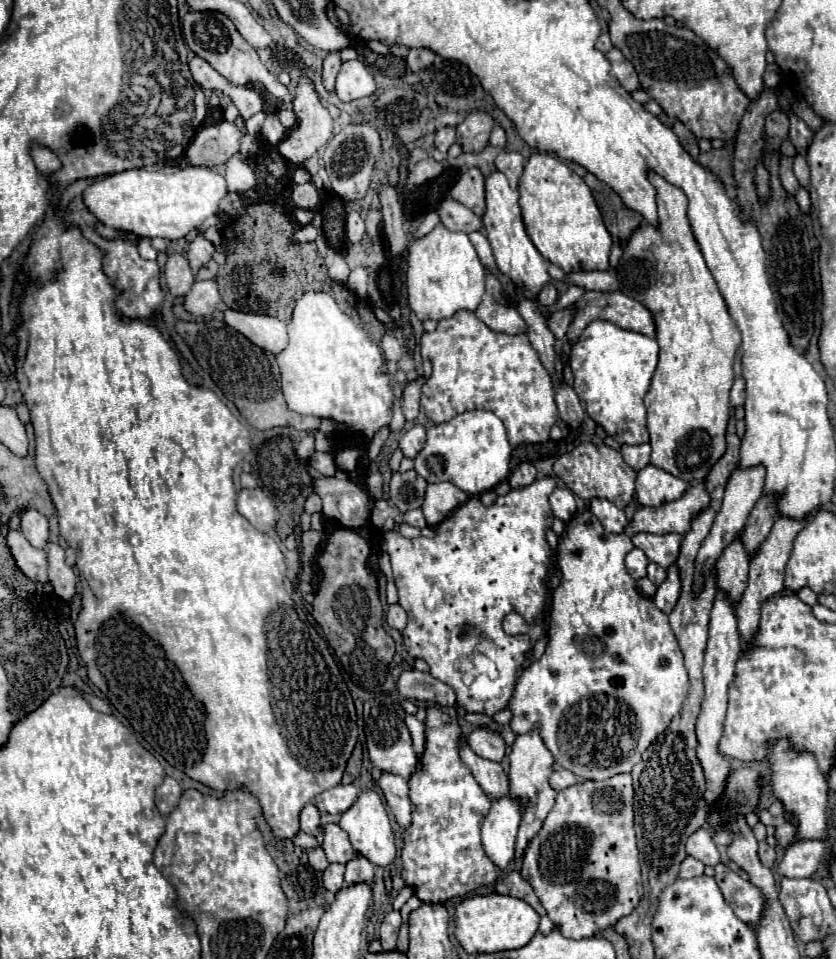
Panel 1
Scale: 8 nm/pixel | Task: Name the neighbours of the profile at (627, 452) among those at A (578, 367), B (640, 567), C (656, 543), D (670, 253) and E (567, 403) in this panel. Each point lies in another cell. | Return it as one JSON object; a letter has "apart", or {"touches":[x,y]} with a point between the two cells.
{"A":{"touches":[635,445]},"B":"apart","C":"apart","D":{"touches":[650,452]},"E":"apart"}

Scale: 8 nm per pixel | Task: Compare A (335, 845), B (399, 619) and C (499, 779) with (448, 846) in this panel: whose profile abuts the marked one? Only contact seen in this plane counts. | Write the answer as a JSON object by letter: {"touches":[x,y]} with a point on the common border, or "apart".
{"A":"apart","B":"apart","C":{"touches":[470,771]}}

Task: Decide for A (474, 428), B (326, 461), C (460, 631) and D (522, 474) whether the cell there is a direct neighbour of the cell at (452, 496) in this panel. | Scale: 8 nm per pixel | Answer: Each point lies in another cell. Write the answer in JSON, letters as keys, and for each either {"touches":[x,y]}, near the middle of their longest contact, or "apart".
{"A":{"touches":[452,483]},"B":"apart","C":{"touches":[453,512]},"D":"apart"}

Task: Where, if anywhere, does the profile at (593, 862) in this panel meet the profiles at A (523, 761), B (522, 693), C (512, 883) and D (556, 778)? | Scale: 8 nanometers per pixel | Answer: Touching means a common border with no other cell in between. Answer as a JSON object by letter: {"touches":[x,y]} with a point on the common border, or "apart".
{"A":{"touches":[541,825]},"B":{"touches":[606,778]},"C":{"touches":[534,892]},"D":{"touches":[570,786]}}

